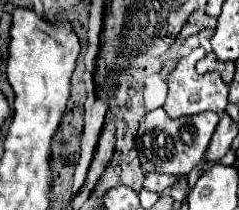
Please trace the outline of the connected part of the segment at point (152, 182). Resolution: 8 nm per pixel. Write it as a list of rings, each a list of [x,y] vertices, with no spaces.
[[[150,173],[144,181],[144,189],[154,191],[154,193],[166,193],[174,183],[172,175],[158,175],[158,173]]]

